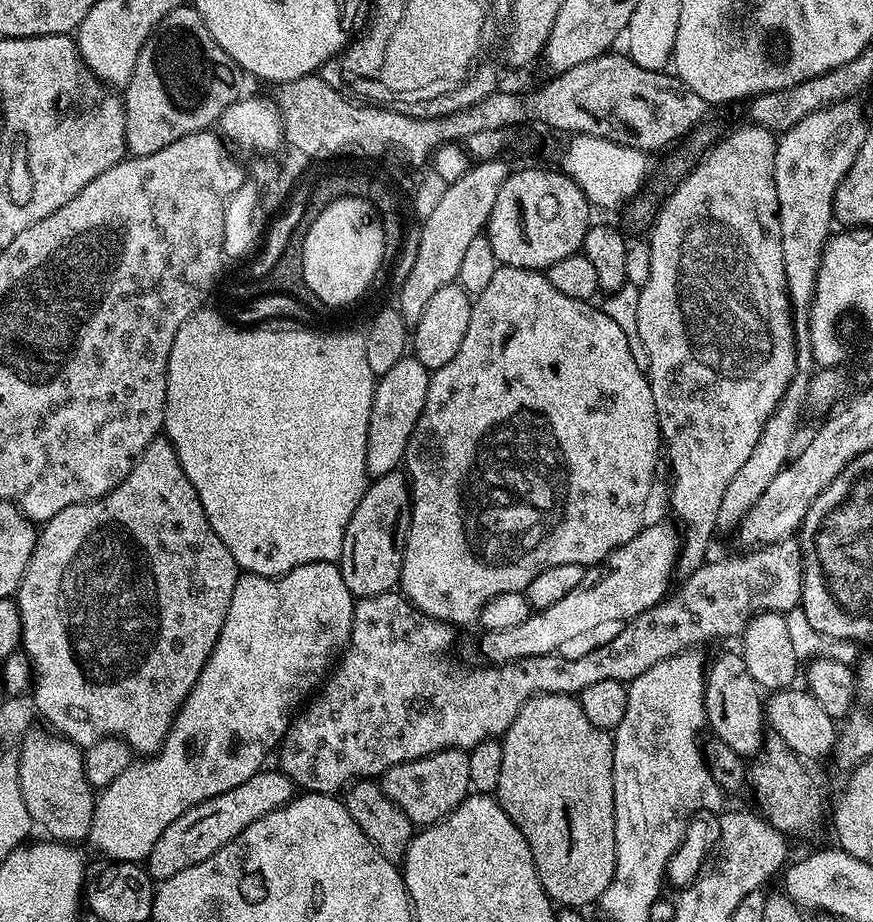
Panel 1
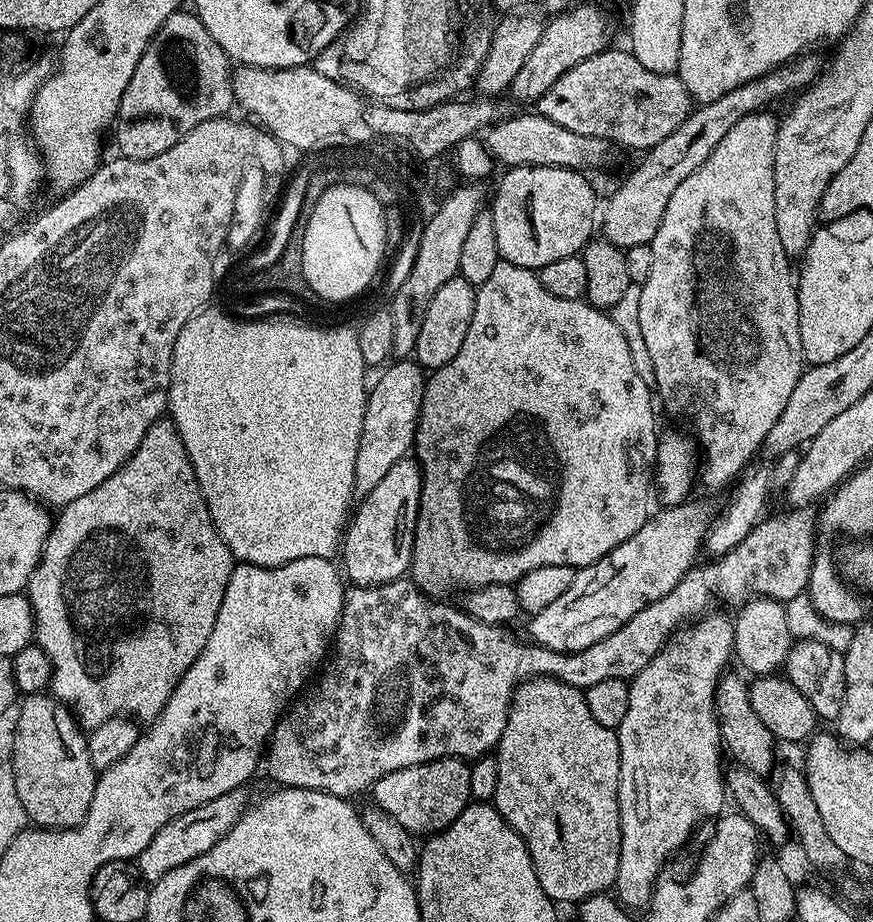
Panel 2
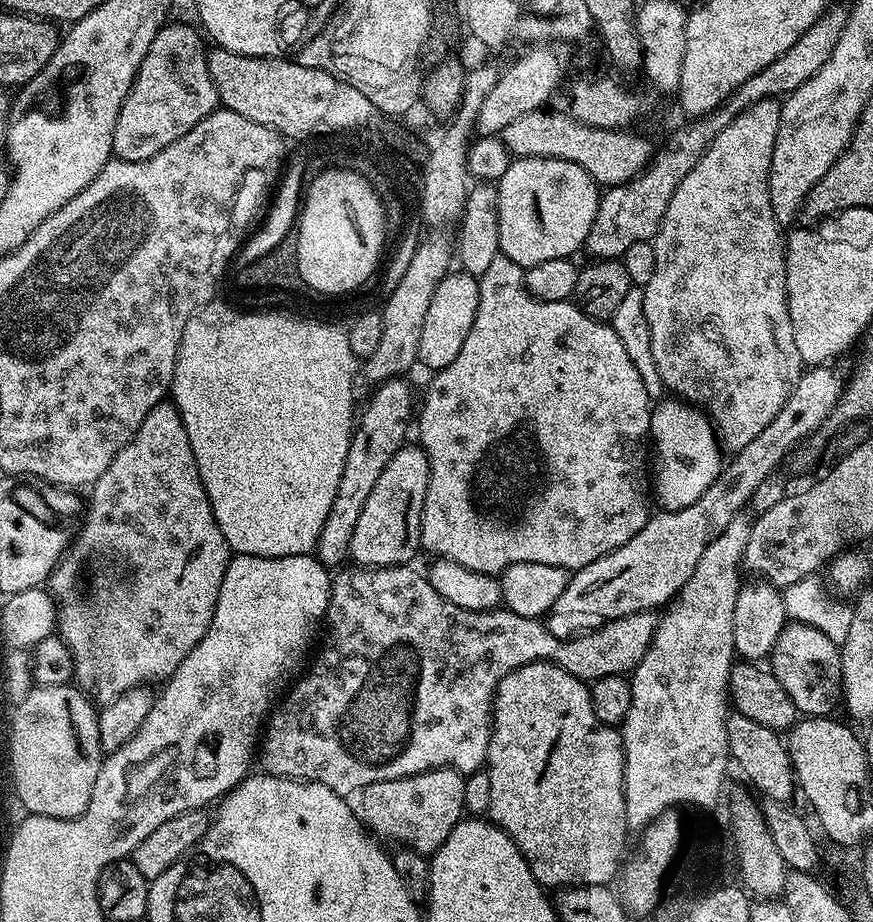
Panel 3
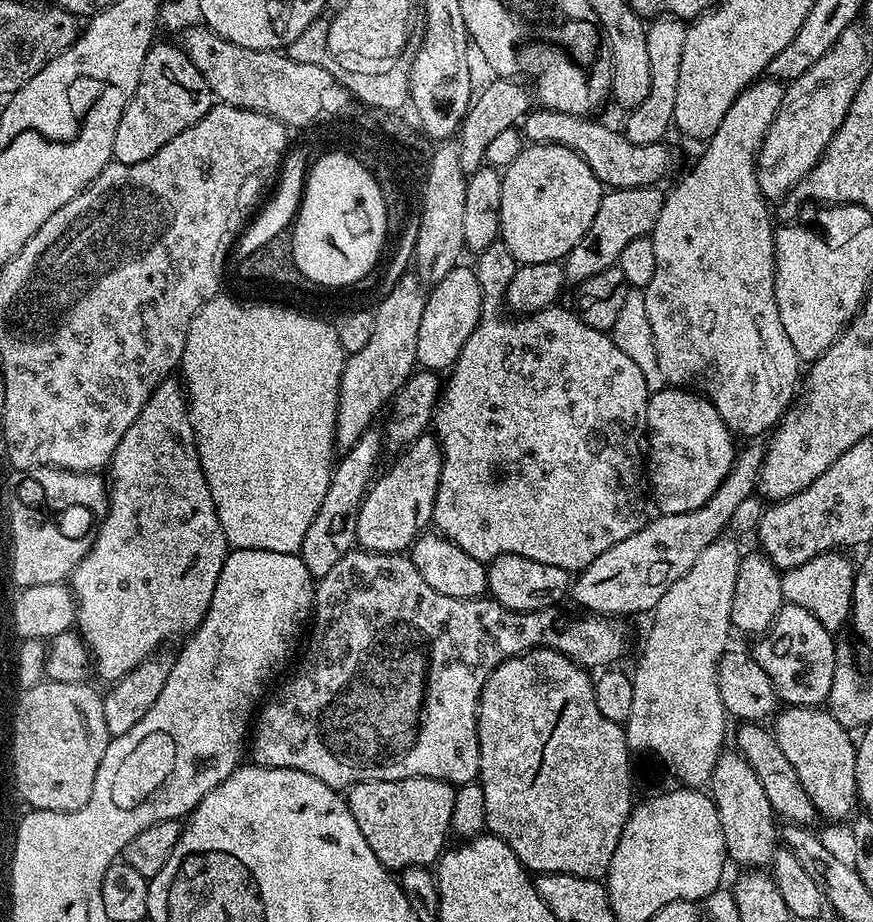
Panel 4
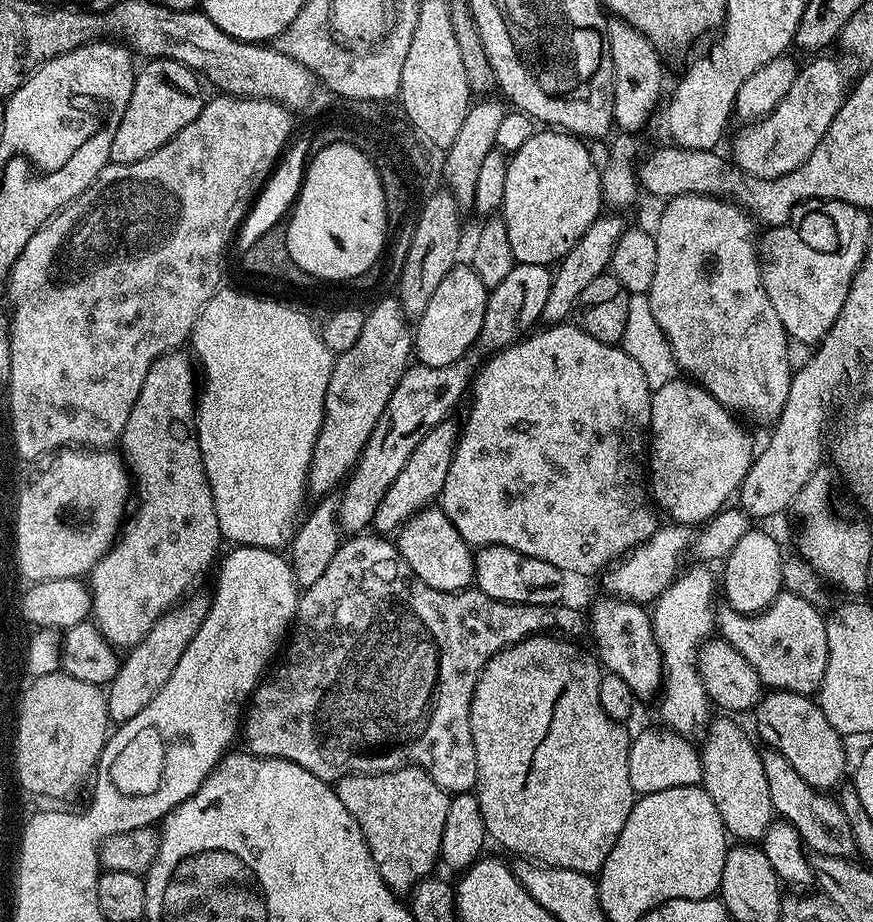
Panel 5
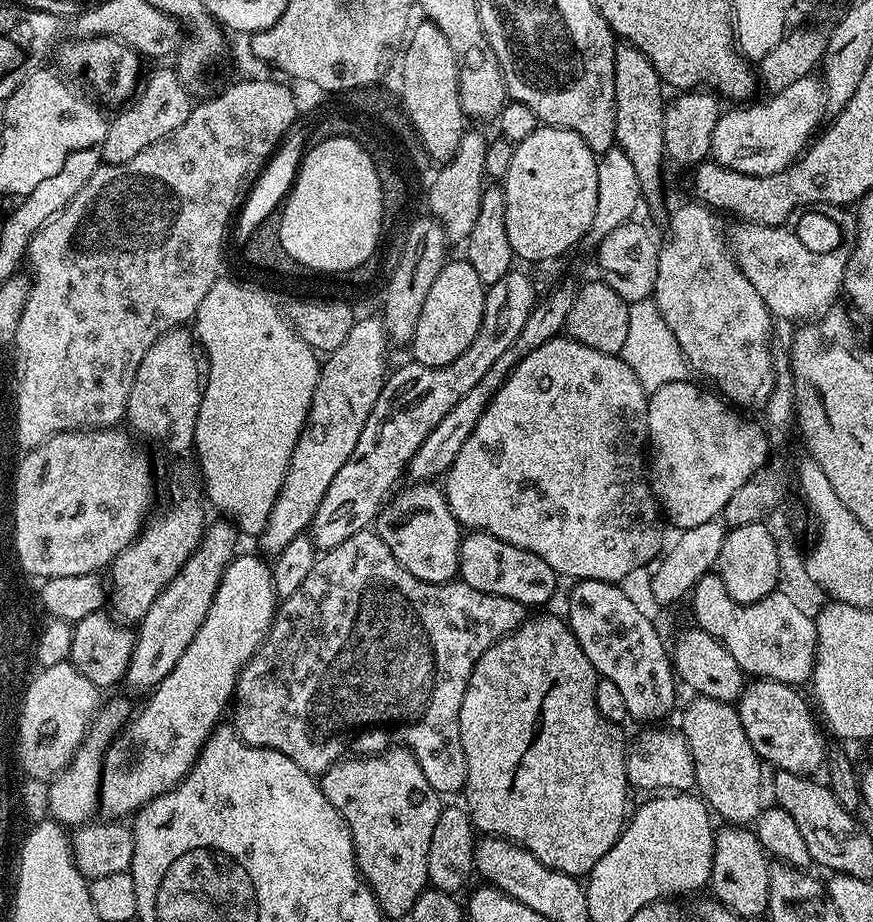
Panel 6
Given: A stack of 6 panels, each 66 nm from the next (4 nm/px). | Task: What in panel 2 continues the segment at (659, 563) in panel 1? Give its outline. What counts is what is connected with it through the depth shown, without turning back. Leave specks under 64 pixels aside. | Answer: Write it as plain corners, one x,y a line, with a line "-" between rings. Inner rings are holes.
685,502
661,507
659,509
661,512
657,516
656,513
649,515
642,530
638,530
638,534
614,546
614,550
610,550
610,554
606,554
598,563
579,569
574,582
570,582
570,586
566,589
566,594
562,594
554,603
546,606
546,610
538,610
527,617
527,639
531,643
541,644
544,648
560,648
571,628
592,624
595,620
623,622
634,614
638,614
638,610
646,610
650,602
658,602
658,598
670,594
670,590
674,590
674,586
678,586
678,582
682,582
682,578
697,563
696,555
699,554
700,548
702,552
705,547
708,530
714,519
714,512
711,512
706,505
692,503

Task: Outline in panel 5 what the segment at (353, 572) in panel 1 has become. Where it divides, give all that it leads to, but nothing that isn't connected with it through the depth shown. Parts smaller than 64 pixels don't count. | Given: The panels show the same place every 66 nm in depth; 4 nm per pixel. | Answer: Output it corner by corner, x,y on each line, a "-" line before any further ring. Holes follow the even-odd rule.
443,420
429,430
426,438
418,442
418,446
414,446
410,458
406,458
406,466
402,466
398,478
390,482
390,490
386,490
386,494
382,494
382,500
378,502
378,508
372,518
377,533
395,533
417,512
429,507
439,497
440,491
444,489
446,474
450,474
450,462
454,456
456,442
460,438
460,428
454,420

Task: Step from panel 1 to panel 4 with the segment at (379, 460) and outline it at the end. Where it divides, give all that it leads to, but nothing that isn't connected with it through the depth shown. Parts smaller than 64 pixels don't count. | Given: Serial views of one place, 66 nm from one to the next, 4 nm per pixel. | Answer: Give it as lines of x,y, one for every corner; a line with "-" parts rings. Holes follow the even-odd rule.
376,428
368,429
366,434
358,440
351,448
347,449
341,456
342,460
337,461
331,478
331,484
327,488
326,497
324,497
322,506
319,507
318,514
315,515
314,521
310,524
310,529
306,530
306,537
303,538
303,544
300,547
299,555
306,562
306,568
312,572
315,579
320,579
330,572
331,567
340,561
346,553
353,551
356,544
357,512
360,504
364,499
371,482
374,478
374,470
381,450
384,450
383,433

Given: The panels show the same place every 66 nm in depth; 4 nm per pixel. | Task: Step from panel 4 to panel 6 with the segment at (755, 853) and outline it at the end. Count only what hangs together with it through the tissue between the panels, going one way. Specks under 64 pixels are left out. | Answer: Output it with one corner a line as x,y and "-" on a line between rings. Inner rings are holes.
695,697
682,716
684,734
695,764
695,787
701,799
717,816
736,826
746,826
760,816
763,763
750,745
740,715
727,701
-
720,815
720,816
719,816

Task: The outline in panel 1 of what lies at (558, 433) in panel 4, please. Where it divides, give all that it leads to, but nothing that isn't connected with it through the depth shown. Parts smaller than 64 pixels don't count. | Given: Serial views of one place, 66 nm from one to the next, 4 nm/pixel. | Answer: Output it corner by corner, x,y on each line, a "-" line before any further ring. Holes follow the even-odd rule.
507,266
497,267
494,279
482,290
480,296
475,297
472,302
472,313
470,314
470,326
466,326
466,338
462,338
462,347
458,354
446,362
446,366
435,369
429,378
429,389
426,402
422,408
421,416
410,434
409,444
406,446
402,468
408,478
412,490
412,513
410,514
410,526
406,534
406,546
404,547
404,561
402,562
402,574
398,585
399,591
406,597
419,612
424,612
430,618
444,620
453,626
460,624
475,625
480,619
480,612
486,606
488,600
495,596
510,594
511,592
524,592
530,586
530,582
542,570
550,566
566,566
567,564
582,564
595,566
601,560
606,559
615,548
620,548
630,538
634,538
645,527
644,507
648,504
648,495
652,492
652,483
656,480
656,463
662,460
662,441
660,438
660,427
658,426
658,414
654,410
654,394
650,394
650,382
645,372
638,368
630,352
630,345
626,340
626,334
621,327
608,318
600,306
587,300
578,298
566,298
562,290
554,290
554,286
543,271
534,268
510,268

